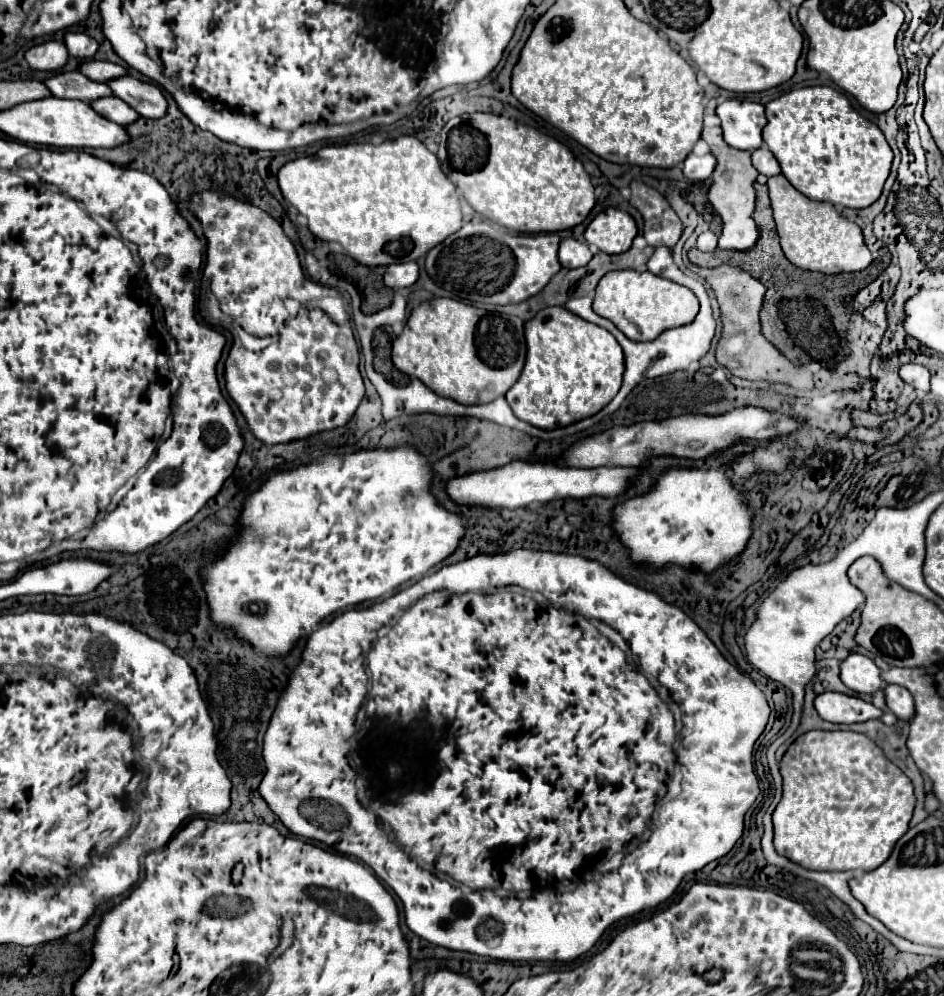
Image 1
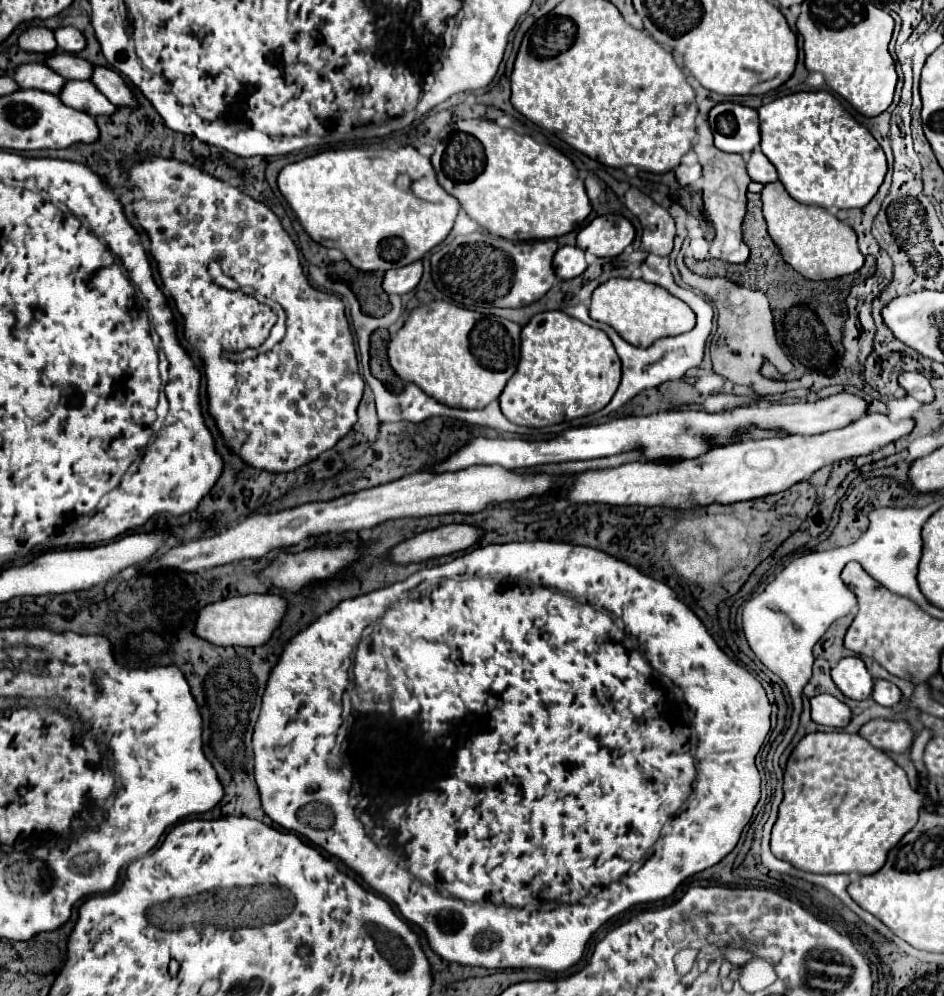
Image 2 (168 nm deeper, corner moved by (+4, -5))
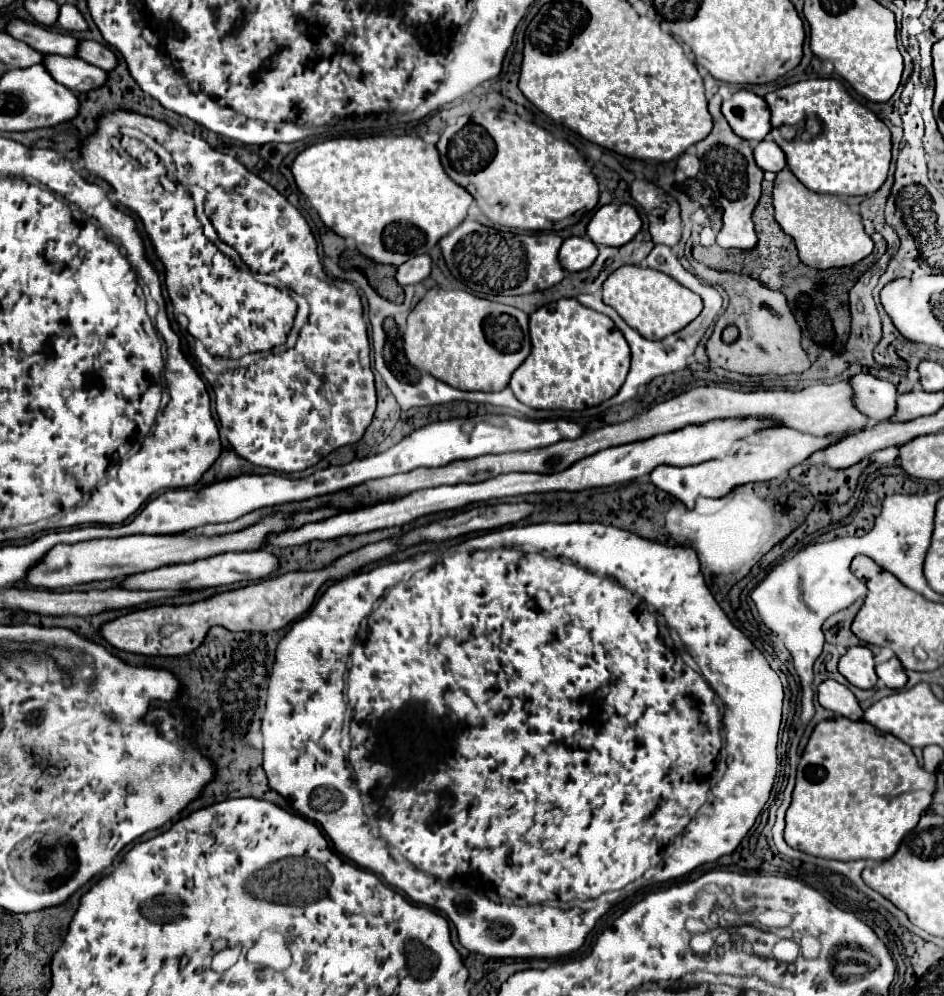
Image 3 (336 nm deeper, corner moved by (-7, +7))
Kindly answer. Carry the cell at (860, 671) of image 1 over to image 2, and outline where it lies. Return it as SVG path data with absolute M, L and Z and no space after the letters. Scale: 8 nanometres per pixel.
M842 658L832 668L832 680L840 692L852 700L866 700L872 696L874 680L860 658Z

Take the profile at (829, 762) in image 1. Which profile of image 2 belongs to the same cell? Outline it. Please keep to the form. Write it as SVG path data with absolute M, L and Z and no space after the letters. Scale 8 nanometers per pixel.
M814 732L798 742L786 762L784 800L772 828L772 852L812 874L874 874L884 866L888 852L918 822L920 808L922 794L910 788L906 772L860 734Z

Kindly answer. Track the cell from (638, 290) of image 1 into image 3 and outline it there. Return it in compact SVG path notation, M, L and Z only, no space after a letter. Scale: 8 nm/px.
M621 266L603 284L603 302L617 310L617 314L647 340L663 340L679 332L695 320L703 308L701 298L675 282L671 276L645 266Z

